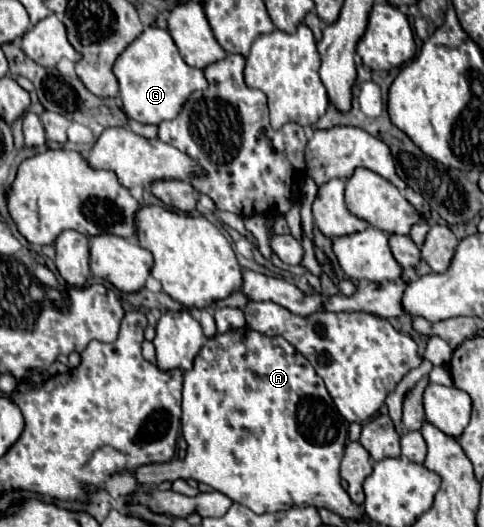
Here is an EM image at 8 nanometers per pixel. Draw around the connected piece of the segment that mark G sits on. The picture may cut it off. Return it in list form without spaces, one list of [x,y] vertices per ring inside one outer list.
[[[157,26],[145,28],[143,34],[121,52],[121,56],[115,60],[113,74],[119,82],[123,112],[139,124],[159,124],[163,120],[173,120],[191,92],[207,88],[203,70],[187,66],[171,34]]]

